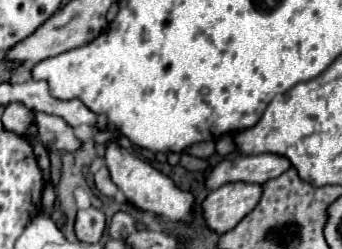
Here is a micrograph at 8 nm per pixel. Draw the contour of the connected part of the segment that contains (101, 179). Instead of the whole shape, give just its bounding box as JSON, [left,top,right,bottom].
[94,167,118,197]

